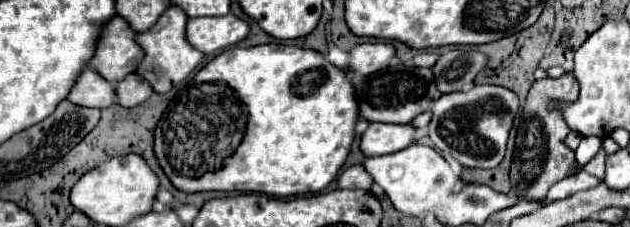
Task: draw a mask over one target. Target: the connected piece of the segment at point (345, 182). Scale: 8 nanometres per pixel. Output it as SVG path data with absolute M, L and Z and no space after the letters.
M350 166L338 176L338 188L362 188L368 190L372 176L362 166Z

